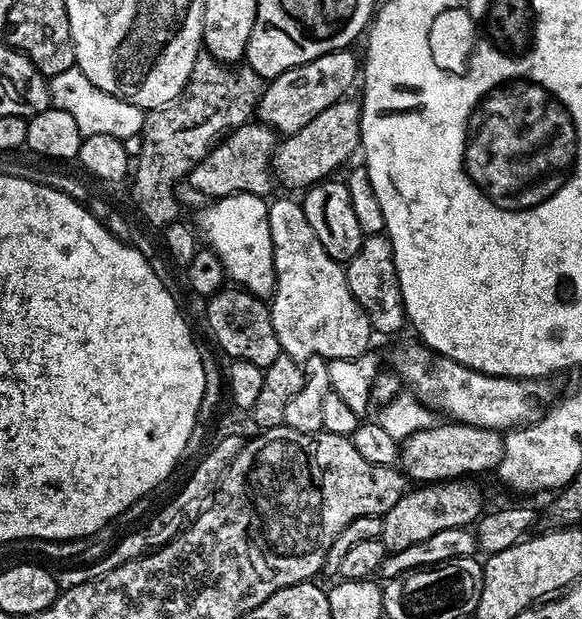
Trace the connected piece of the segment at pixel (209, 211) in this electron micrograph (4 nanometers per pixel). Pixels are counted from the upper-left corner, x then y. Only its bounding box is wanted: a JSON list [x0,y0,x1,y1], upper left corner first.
[200,193,276,299]

